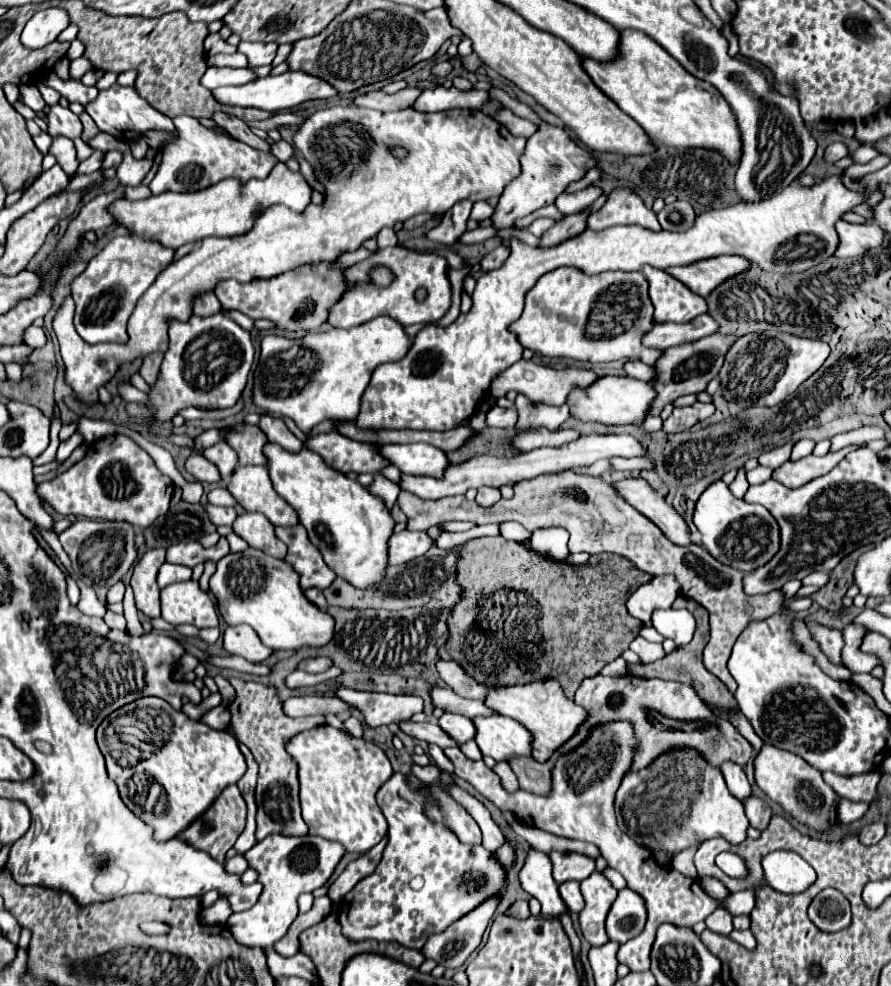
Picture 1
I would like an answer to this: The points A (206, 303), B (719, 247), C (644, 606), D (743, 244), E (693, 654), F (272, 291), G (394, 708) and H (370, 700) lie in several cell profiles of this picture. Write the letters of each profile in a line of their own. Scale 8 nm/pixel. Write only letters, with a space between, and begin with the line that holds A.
A
B D
C
E
F
G H

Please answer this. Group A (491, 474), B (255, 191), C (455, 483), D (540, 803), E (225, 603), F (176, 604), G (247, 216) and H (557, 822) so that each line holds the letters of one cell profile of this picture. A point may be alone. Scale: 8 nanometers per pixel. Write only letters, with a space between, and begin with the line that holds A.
A C
B G
D H
E
F

